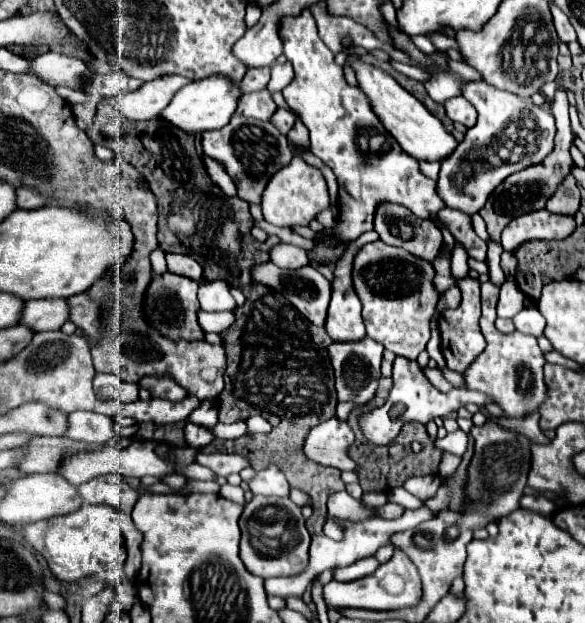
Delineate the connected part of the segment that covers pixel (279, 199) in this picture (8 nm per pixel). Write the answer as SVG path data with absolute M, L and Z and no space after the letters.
M293 157L287 167L277 171L267 183L261 197L263 219L277 227L295 227L295 225L309 227L309 223L317 217L317 213L327 207L329 207L329 191L323 173L317 167L305 163L301 157Z

